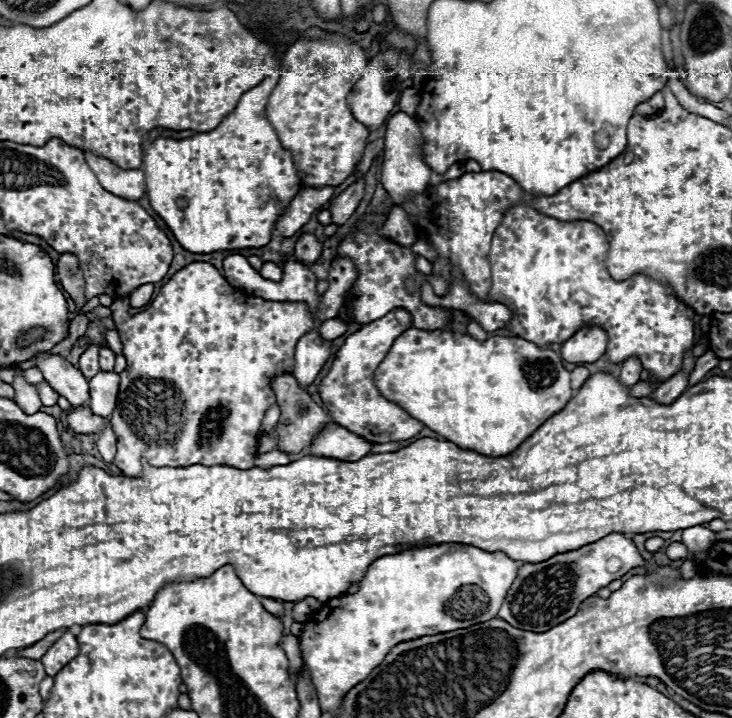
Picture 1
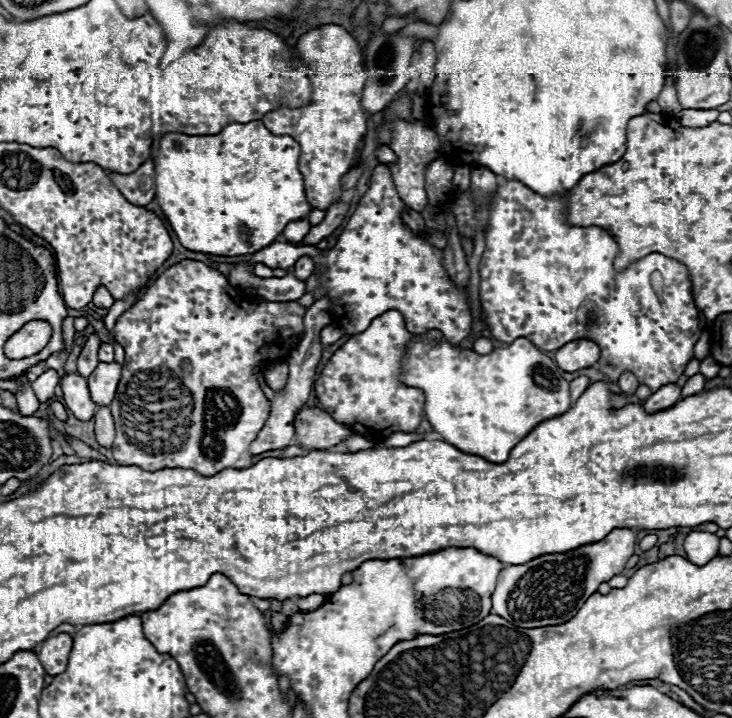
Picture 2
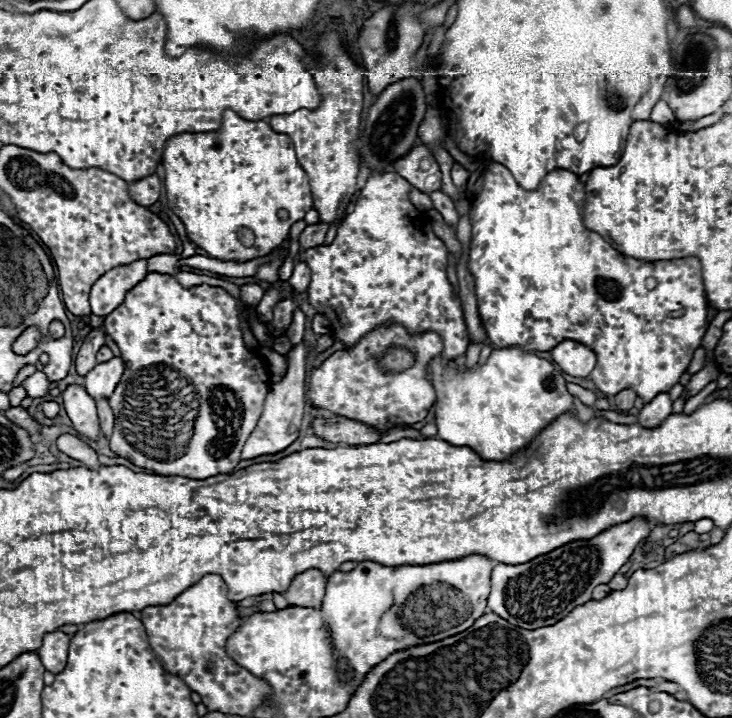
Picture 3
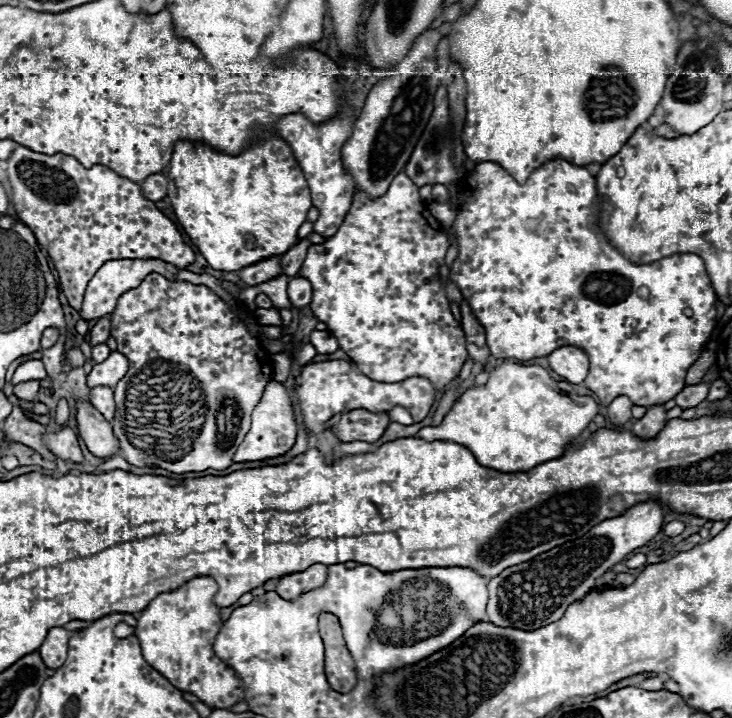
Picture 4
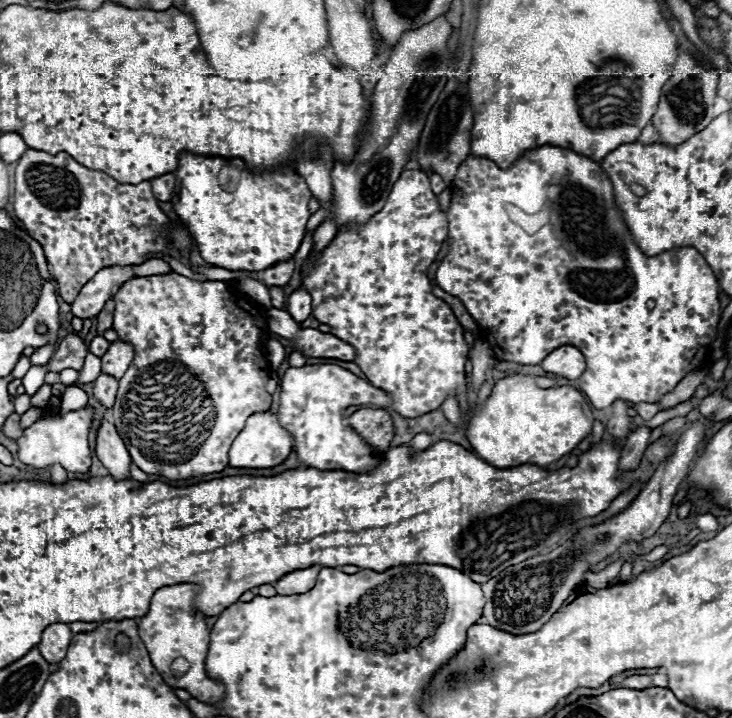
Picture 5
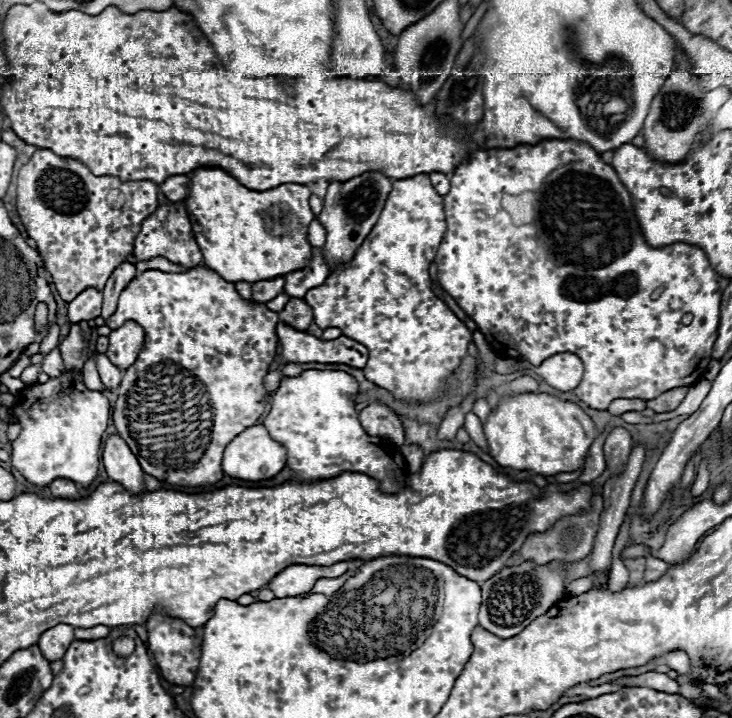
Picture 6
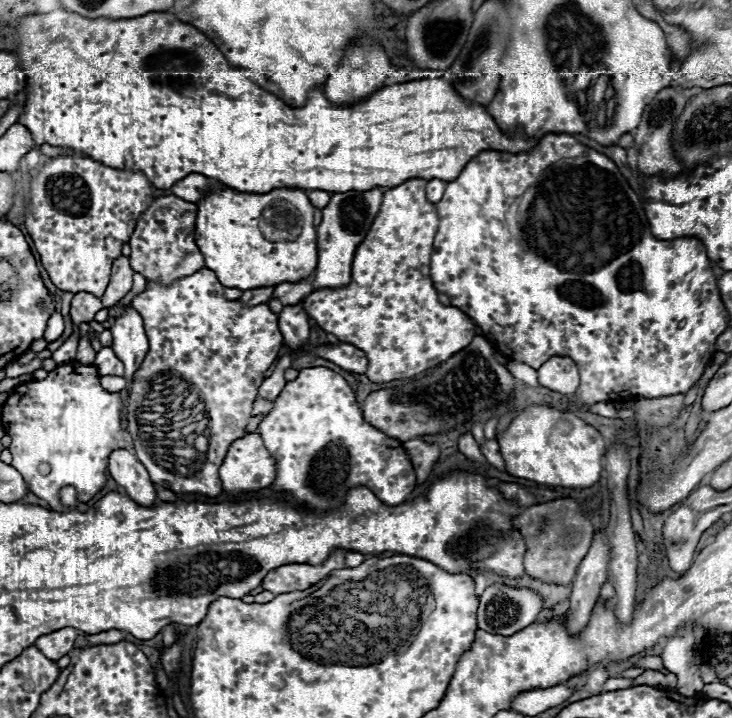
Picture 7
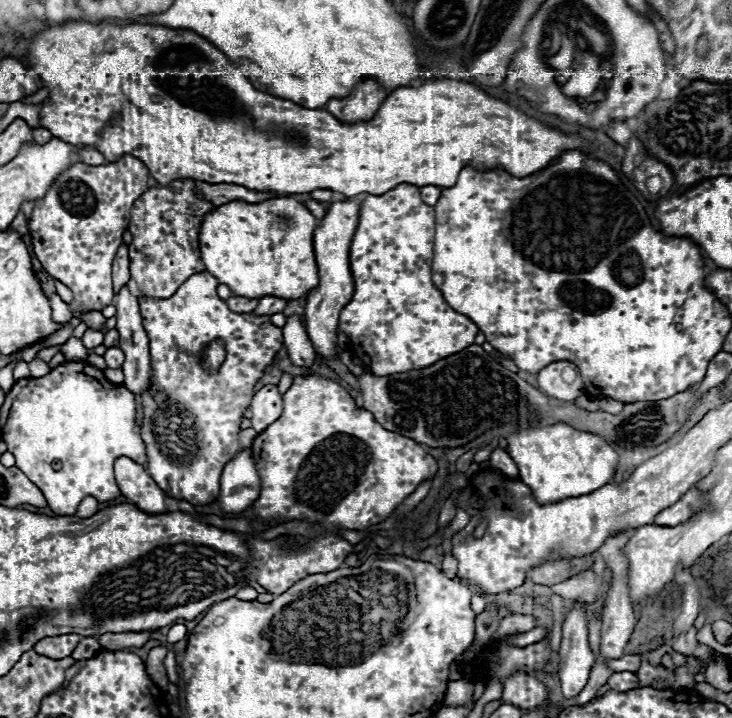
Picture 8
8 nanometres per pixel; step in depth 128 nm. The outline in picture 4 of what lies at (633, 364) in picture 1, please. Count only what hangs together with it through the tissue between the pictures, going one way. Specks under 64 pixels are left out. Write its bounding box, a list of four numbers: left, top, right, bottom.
[608,396,634,428]

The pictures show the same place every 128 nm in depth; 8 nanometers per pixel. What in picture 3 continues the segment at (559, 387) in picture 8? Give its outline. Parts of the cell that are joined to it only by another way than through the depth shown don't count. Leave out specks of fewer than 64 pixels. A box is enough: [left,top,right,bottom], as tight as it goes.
[552,340,596,378]

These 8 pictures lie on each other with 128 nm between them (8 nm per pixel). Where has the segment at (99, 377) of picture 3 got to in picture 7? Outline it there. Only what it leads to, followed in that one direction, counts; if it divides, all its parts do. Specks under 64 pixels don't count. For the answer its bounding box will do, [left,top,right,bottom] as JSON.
[110,306,148,382]

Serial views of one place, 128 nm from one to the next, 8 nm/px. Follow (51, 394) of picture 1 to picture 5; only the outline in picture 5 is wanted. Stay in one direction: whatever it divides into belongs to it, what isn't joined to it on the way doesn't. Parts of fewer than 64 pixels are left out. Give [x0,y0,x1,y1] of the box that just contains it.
[30,344,54,366]

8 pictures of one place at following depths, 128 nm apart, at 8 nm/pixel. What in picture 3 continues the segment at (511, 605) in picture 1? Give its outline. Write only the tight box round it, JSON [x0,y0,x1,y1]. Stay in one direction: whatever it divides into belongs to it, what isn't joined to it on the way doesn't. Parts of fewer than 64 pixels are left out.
[488,516,654,630]

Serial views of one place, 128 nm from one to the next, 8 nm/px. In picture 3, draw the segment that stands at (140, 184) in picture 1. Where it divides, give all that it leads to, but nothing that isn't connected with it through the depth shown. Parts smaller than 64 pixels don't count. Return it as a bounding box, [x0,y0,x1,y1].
[130,174,162,206]

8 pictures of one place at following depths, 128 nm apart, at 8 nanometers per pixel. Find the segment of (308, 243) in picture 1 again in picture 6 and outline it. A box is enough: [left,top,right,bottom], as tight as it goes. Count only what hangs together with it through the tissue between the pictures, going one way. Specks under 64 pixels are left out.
[280,298,312,330]

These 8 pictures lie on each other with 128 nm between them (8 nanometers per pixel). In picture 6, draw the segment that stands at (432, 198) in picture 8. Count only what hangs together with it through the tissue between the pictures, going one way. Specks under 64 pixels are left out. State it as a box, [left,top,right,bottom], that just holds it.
[428,172,450,196]

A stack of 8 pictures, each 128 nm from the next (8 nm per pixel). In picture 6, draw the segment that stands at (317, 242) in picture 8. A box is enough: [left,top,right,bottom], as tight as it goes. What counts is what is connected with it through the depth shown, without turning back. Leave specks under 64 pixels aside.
[318,172,392,270]

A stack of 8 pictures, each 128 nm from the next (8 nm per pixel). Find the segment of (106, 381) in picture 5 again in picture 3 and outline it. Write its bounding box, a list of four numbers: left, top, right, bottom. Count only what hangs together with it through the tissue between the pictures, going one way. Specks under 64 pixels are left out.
[96,398,114,436]

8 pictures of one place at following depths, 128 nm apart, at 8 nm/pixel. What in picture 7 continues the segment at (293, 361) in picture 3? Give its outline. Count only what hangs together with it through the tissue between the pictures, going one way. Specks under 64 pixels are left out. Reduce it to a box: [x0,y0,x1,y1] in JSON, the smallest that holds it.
[220,432,276,496]

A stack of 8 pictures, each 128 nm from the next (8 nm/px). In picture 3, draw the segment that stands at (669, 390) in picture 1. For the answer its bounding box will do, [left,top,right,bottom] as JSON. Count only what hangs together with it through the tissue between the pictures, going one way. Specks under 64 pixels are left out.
[638,394,672,428]

